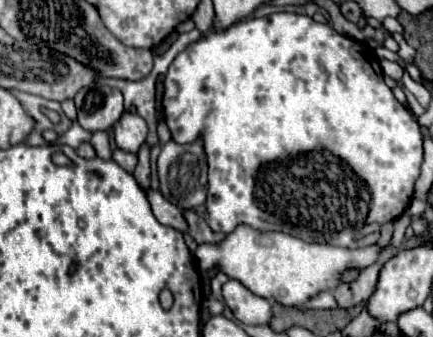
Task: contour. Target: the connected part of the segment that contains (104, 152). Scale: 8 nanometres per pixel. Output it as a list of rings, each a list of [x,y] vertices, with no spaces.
[[[97,131],[93,137],[91,137],[91,145],[95,147],[97,155],[105,161],[111,159],[111,147],[109,147],[109,131]]]

